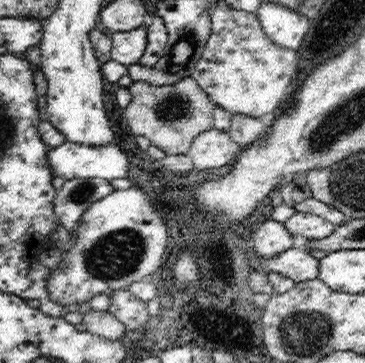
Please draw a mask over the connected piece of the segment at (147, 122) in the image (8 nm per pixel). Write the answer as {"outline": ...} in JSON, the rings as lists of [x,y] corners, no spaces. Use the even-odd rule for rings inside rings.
{"outline":[[[193,77],[181,78],[169,86],[151,86],[150,82],[132,81],[129,89],[132,99],[124,117],[135,136],[145,136],[150,144],[167,155],[187,155],[193,139],[202,132],[214,129],[213,114],[218,106],[197,84]]]}

